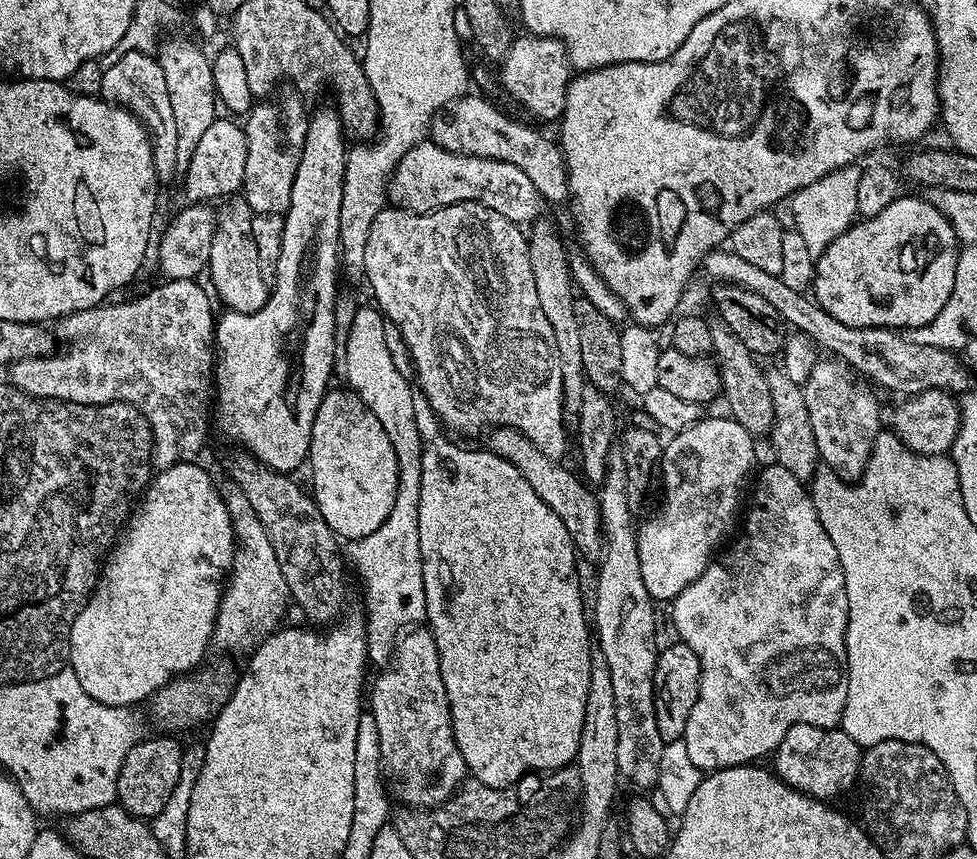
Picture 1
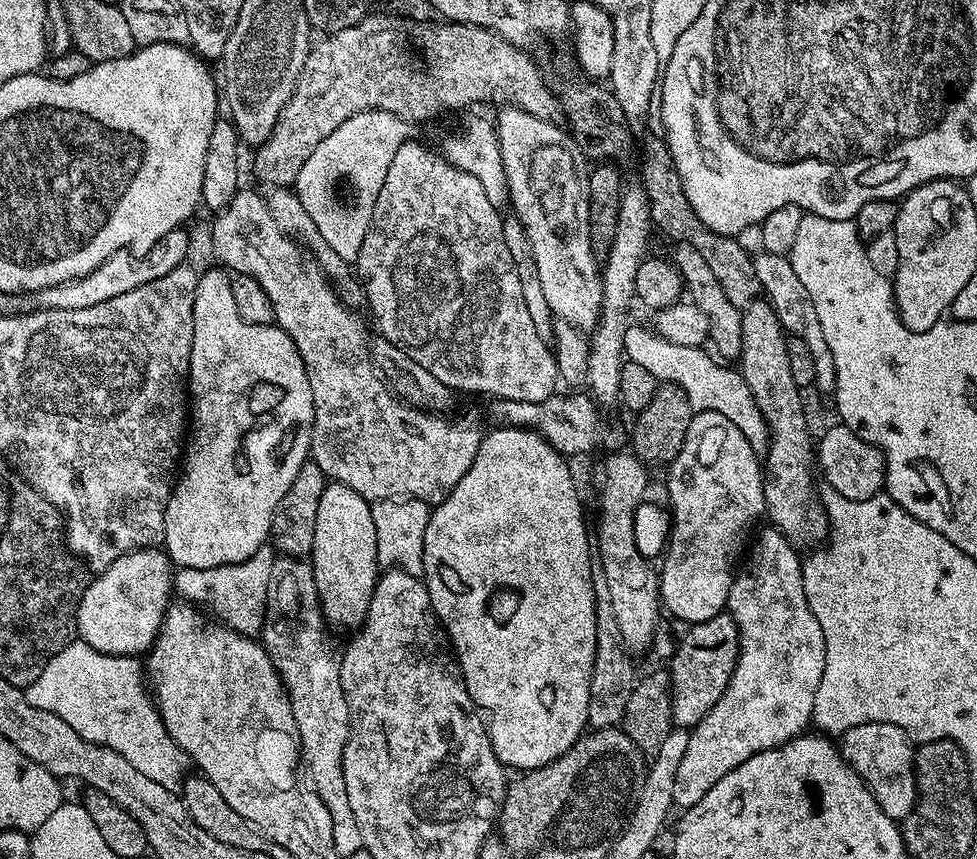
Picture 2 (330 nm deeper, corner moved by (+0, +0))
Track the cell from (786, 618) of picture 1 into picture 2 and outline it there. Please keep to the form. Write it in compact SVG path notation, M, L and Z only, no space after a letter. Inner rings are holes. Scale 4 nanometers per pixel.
M762 528L759 529L760 537L751 541L746 559L735 573L728 595L726 611L734 618L740 635L740 653L734 674L714 710L710 710L710 714L706 714L706 718L702 718L702 722L688 732L690 746L686 746L686 758L682 758L678 774L674 777L672 803L680 810L690 809L702 802L710 786L742 762L801 735L807 729L804 727L809 727L814 694L818 694L818 682L822 682L822 670L826 670L826 638L822 634L822 626L818 626L818 618L814 618L814 610L810 610L810 602L806 602L801 553L777 528Z

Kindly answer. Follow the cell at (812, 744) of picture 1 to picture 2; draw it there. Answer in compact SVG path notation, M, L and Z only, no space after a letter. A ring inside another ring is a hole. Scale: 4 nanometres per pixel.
M866 722L862 726L850 726L839 737L838 747L840 757L852 767L854 771L866 782L866 786L874 794L878 806L882 806L890 819L903 822L914 810L916 805L916 754L913 741L898 726L886 722Z

